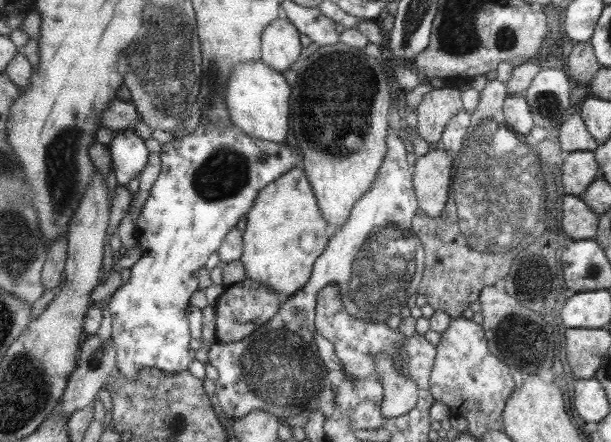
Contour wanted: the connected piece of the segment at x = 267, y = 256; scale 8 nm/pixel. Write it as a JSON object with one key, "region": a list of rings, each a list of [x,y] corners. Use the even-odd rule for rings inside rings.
{"region":[[[303,166],[284,173],[280,180],[263,189],[247,218],[246,230],[242,233],[244,252],[239,259],[244,263],[246,276],[265,284],[270,290],[275,290],[283,300],[290,298],[311,279],[316,260],[328,247],[331,237],[331,233],[327,231],[329,224],[322,216],[319,201]]]}

